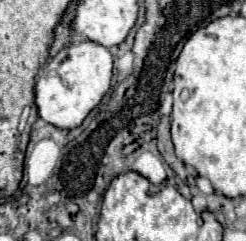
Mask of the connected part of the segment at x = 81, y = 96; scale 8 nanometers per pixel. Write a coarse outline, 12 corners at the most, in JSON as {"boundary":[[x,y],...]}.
{"boundary":[[90,40],[38,72],[38,116],[82,124],[110,88],[112,54]]}

